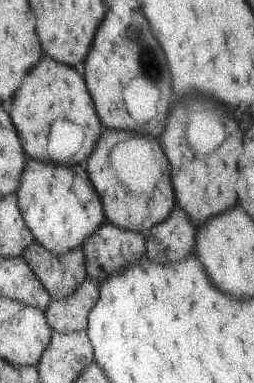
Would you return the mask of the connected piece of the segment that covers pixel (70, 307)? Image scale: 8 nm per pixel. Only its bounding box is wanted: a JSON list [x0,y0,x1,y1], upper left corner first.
[44,278,98,333]

